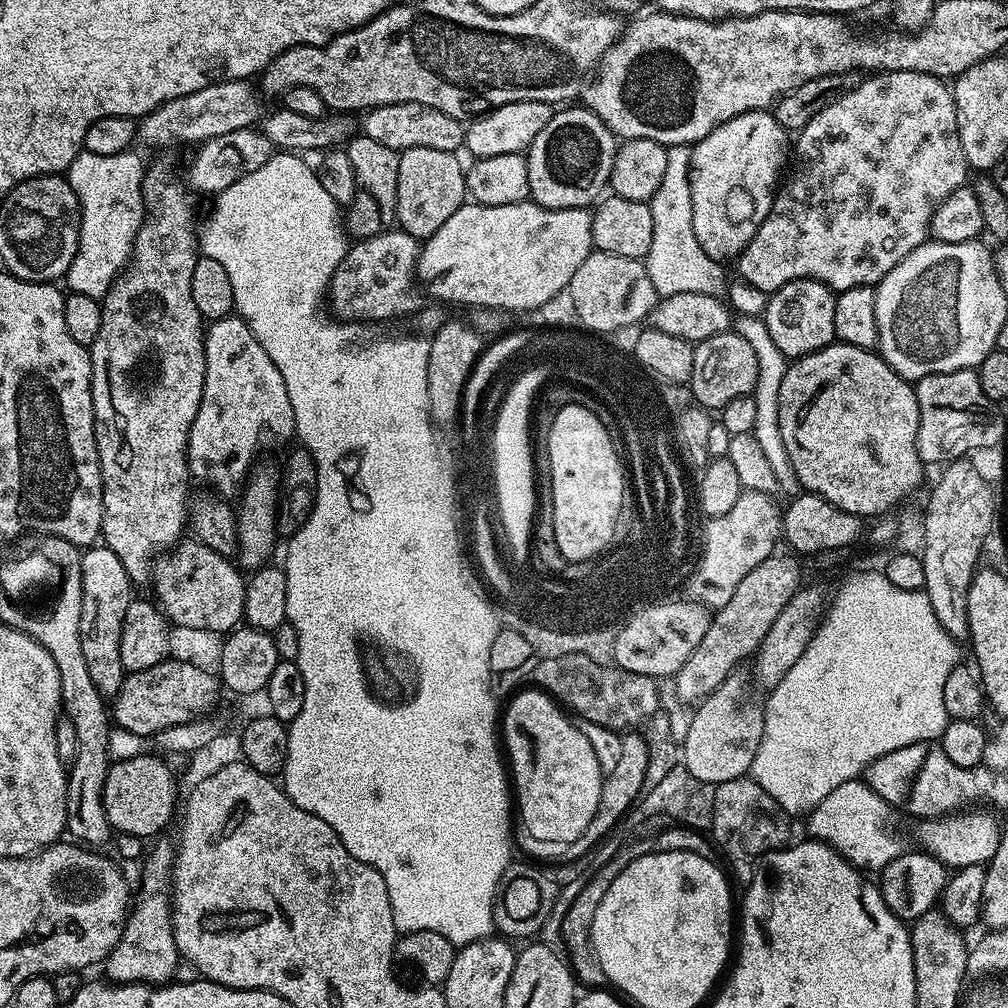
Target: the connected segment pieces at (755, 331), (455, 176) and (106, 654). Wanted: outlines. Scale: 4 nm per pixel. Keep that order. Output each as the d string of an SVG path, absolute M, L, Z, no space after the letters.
M744 316L740 320L739 317L738 331L742 338L746 338L746 342L750 342L750 346L754 346L754 354L758 354L760 363L760 383L754 393L758 418L754 422L752 434L762 446L763 456L777 480L779 491L785 492L785 497L795 498L802 492L800 479L798 474L794 474L794 466L790 466L790 454L786 454L786 446L782 446L782 430L778 430L778 390L782 390L782 378L788 369L789 357L784 356L778 346L774 346L774 338L770 338L770 330L766 330L763 319L756 317L755 320L752 316Z
M414 146L410 150L400 153L394 216L395 219L400 219L399 227L403 231L417 238L433 236L438 230L438 226L442 226L442 222L446 222L446 218L450 218L450 214L454 214L454 210L458 210L466 203L466 168L463 163L460 165L460 158L457 153L430 150L427 146Z
M88 546L83 552L78 596L78 602L82 606L82 655L86 657L86 667L90 670L90 679L94 681L94 686L98 686L101 696L112 698L122 686L126 675L118 642L122 642L122 618L126 618L126 606L130 606L134 599L134 585L130 574L126 574L126 566L122 566L114 550L103 546Z

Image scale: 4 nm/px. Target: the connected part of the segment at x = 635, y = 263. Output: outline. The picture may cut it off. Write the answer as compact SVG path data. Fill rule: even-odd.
M595 250L588 255L586 262L582 262L582 266L578 266L578 270L574 270L574 278L566 292L574 295L580 316L592 324L592 329L598 334L616 334L619 328L628 328L639 320L647 321L658 303L654 282L650 282L650 274L644 269L643 260Z

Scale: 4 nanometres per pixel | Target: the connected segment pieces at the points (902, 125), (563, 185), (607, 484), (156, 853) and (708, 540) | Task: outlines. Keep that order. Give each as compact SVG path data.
M902 70L901 72L878 71L869 78L863 79L856 88L845 92L834 102L827 104L822 110L806 122L804 128L799 129L794 140L794 163L787 173L786 179L779 185L778 191L772 197L772 209L767 218L758 226L751 242L745 246L738 257L740 263L740 276L752 288L757 288L763 294L776 292L786 282L795 280L817 280L827 284L833 293L839 294L851 288L866 288L879 284L881 278L890 274L910 250L914 250L919 244L929 239L932 230L932 215L936 207L954 190L965 187L969 183L970 169L966 162L966 154L962 150L962 138L958 138L958 114L956 103L952 97L951 87L941 77Z
M564 106L553 111L550 122L542 126L538 138L534 138L534 142L528 147L526 153L531 199L541 204L543 208L588 208L609 187L612 179L612 167L618 147L617 137L613 136L608 125L603 124L591 108L572 107L576 106Z
M566 405L554 418L549 432L548 453L554 482L554 538L568 561L594 561L609 534L614 534L614 517L625 498L626 468L614 448L610 434L591 410Z
M160 844L143 861L144 884L150 891L140 901L131 905L124 922L124 932L114 946L114 950L103 961L102 968L108 971L107 979L118 984L150 984L163 986L176 975L178 953L176 950L176 930L174 927L174 904L164 892L164 872L174 868L174 852Z
M741 491L738 502L729 513L715 516L707 521L702 532L702 554L704 557L695 561L691 579L687 581L687 599L709 610L726 606L730 602L738 582L758 566L768 556L777 551L776 540L782 536L782 518L774 501L763 492Z

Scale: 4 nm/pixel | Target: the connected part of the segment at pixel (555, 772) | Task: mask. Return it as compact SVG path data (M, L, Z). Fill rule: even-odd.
M517 691L507 701L508 709L505 712L503 709L502 712L502 744L506 749L507 763L510 765L514 800L515 803L516 800L520 803L520 820L531 839L569 844L582 834L582 830L586 830L586 826L590 826L590 818L594 818L598 810L598 798L602 798L606 773L598 766L598 757L595 756L586 734L582 734L579 723L571 724L567 720L569 717L565 709L547 692L524 691Z

